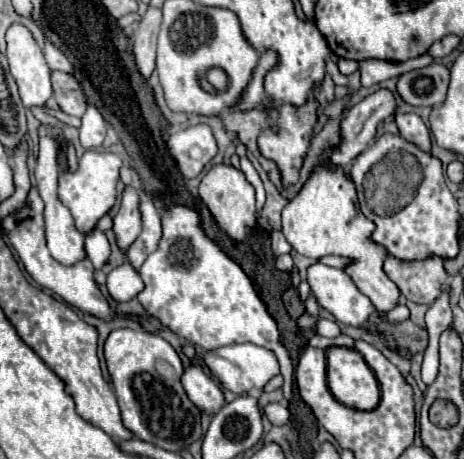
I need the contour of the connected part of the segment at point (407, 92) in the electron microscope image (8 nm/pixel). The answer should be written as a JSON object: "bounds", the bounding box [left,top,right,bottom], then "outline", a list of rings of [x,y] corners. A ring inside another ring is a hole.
{"bounds":[398,62,448,106],"outline":[[[434,62],[434,66],[402,74],[398,80],[398,92],[408,104],[438,106],[446,98],[448,76],[448,68]]]}

